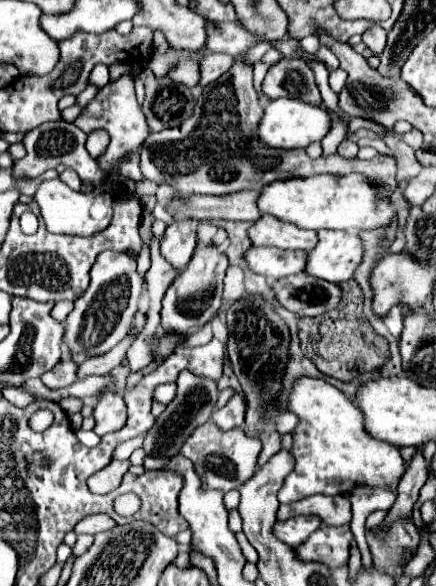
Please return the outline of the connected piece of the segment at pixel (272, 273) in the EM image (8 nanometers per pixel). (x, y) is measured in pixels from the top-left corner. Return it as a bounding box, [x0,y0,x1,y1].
[246,248,308,282]

